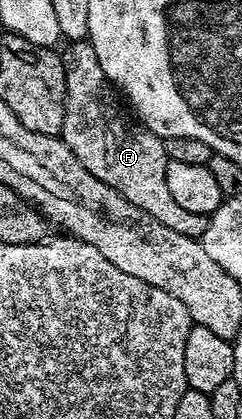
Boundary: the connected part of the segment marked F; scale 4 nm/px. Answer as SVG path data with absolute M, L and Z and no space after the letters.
M76 40L69 46L72 47L62 54L66 76L62 137L70 152L78 156L82 168L86 168L90 176L102 180L130 204L154 216L158 224L166 224L166 228L174 228L174 232L182 232L191 238L203 236L209 215L178 208L166 184L169 161L164 151L164 139L141 126L139 121L124 115L125 107L116 103L114 87L108 81L106 72L102 72L102 64L98 64L98 55L94 53L91 42Z

